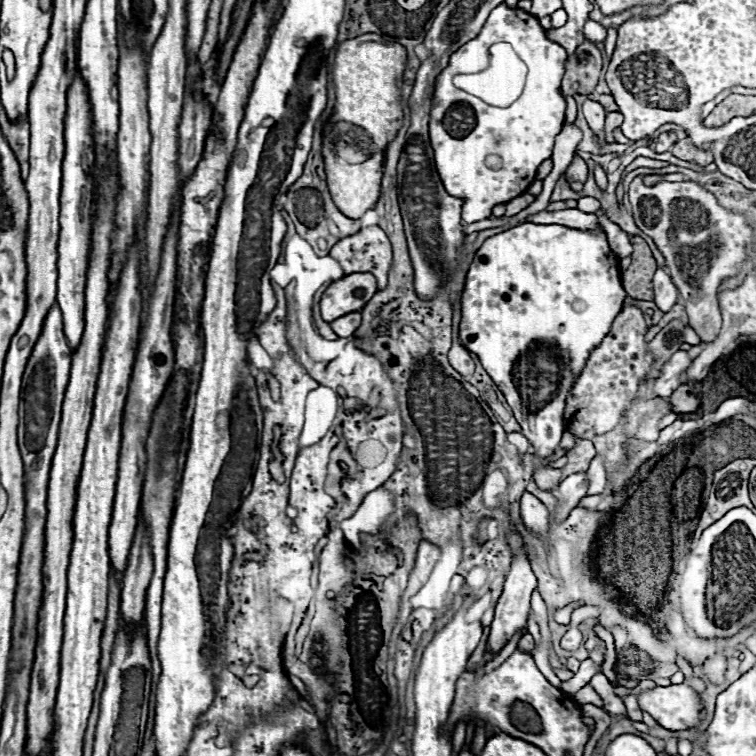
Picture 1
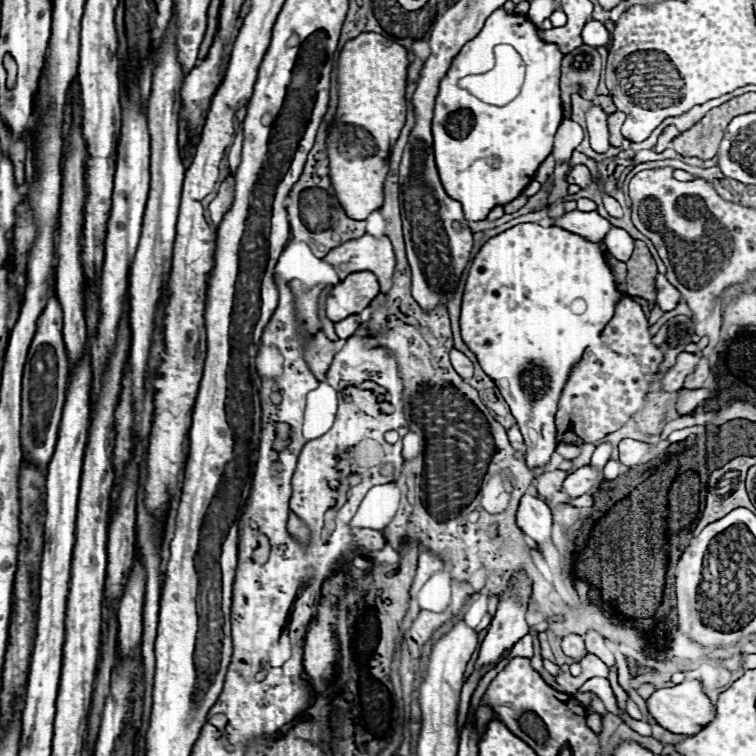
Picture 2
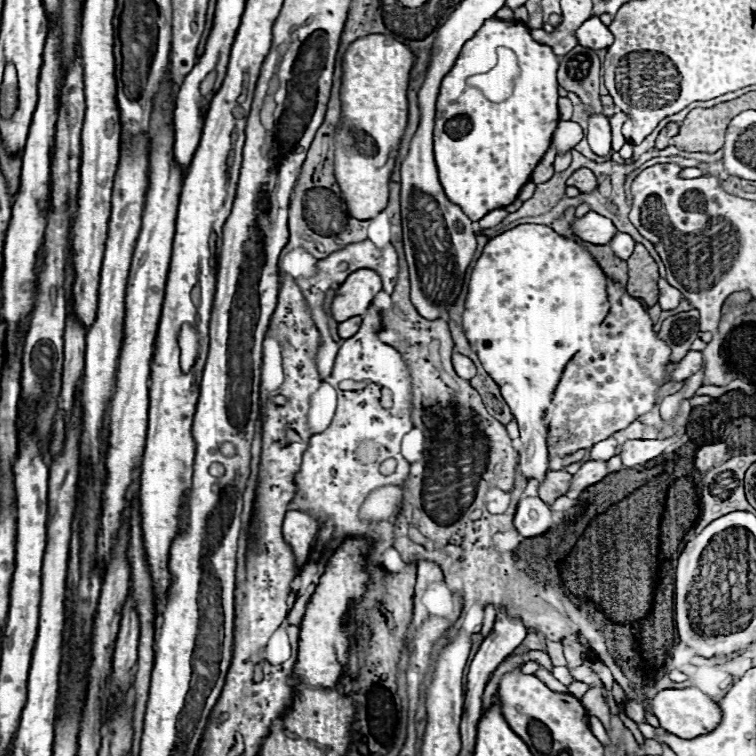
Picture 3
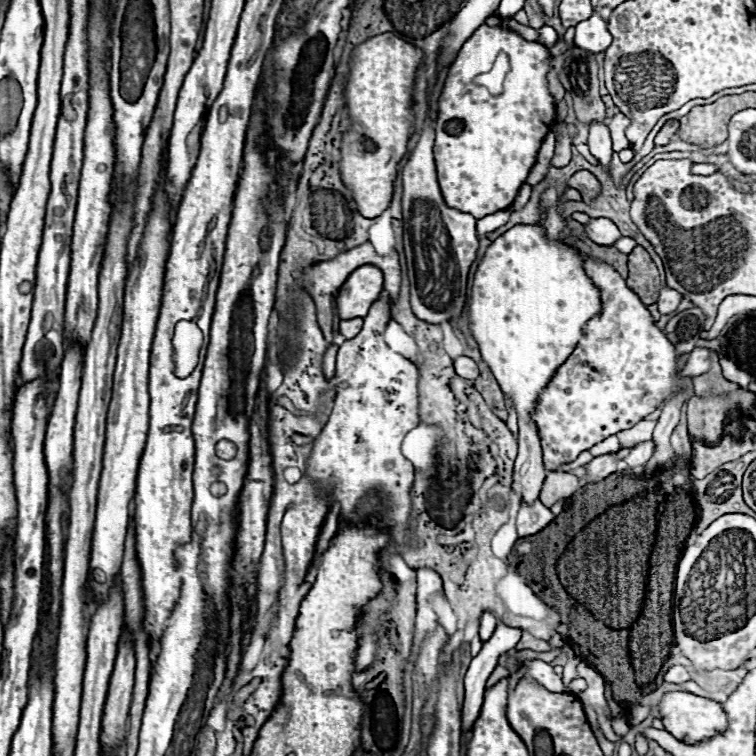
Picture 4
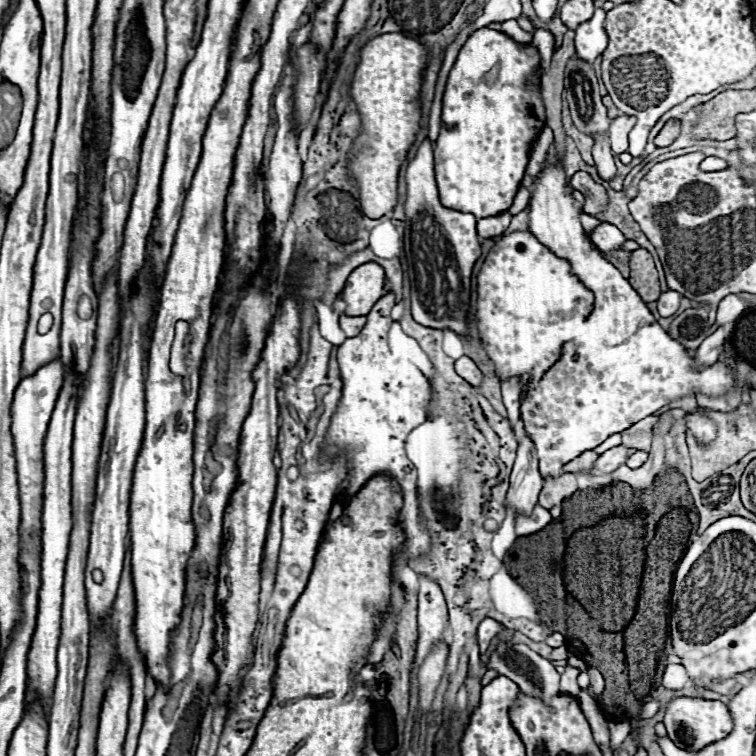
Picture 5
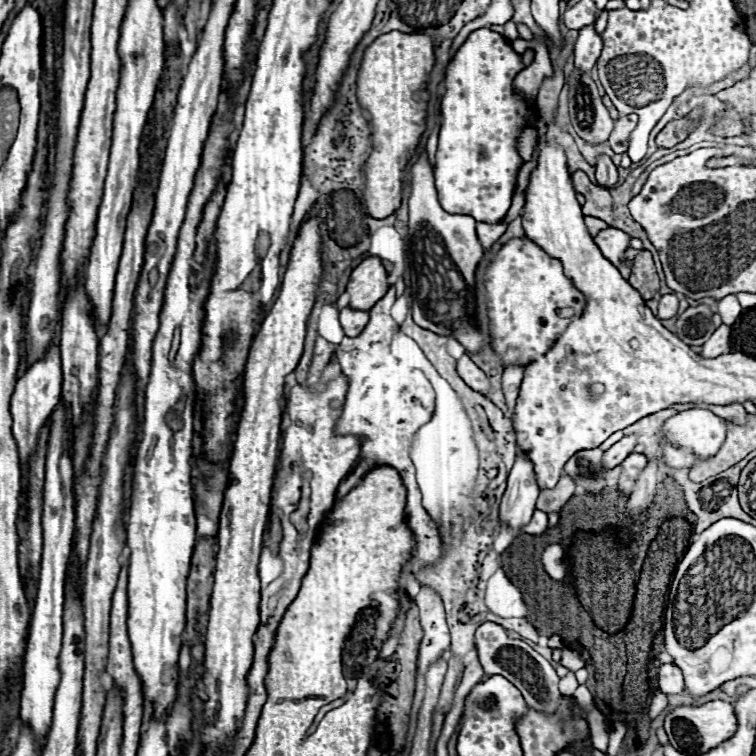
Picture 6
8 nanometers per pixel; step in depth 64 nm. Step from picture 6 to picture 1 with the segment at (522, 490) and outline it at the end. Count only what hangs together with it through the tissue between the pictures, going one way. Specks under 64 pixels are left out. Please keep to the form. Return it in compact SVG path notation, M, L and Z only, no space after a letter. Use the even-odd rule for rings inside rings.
M524 222L490 236L476 252L462 292L460 340L480 358L484 370L502 390L524 436L534 444L536 456L546 458L558 448L564 432L566 396L582 374L590 352L604 340L606 332L610 332L610 324L622 310L624 300L620 258L612 252L606 232L600 228L578 230L558 224ZM562 304L586 304L586 314L564 310Z

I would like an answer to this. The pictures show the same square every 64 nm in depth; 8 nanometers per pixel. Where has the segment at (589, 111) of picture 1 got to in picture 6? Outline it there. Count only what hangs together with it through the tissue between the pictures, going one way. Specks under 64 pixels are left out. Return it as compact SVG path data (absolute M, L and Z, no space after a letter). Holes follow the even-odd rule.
M606 154L596 156L596 180L598 180L598 186L602 188L612 188L618 180L618 170L610 160L610 156Z

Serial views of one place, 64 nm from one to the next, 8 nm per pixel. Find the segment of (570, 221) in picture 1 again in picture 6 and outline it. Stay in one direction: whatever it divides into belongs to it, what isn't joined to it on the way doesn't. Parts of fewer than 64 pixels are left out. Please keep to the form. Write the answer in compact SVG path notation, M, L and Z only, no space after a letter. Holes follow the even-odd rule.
M604 228L594 236L594 242L598 244L598 248L602 250L602 254L614 264L618 266L622 260L624 250L628 250L630 244L630 236L618 228Z

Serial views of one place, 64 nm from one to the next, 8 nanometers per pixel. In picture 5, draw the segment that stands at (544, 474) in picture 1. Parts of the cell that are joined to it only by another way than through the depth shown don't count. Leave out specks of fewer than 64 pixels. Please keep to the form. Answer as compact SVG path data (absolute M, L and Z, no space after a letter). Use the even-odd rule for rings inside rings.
M564 472L564 474L558 476L558 478L548 476L546 482L544 482L544 488L542 488L542 492L540 492L538 504L550 510L552 506L558 506L558 504L562 504L566 498L570 498L576 490L578 490L578 486L576 486L576 476L574 476L574 474Z

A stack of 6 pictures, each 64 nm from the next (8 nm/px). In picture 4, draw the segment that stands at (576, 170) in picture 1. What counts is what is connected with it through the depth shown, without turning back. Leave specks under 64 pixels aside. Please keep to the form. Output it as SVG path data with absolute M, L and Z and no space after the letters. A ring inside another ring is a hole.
M580 170L576 172L570 180L568 180L568 186L570 188L576 188L580 194L582 194L582 200L584 202L590 202L594 200L598 194L600 194L600 182L596 180L596 176L588 170Z

